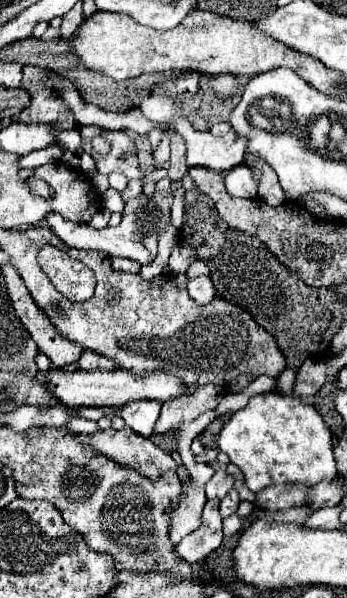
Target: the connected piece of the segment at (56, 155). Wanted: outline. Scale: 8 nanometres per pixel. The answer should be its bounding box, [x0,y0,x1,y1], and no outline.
[19,144,63,168]

